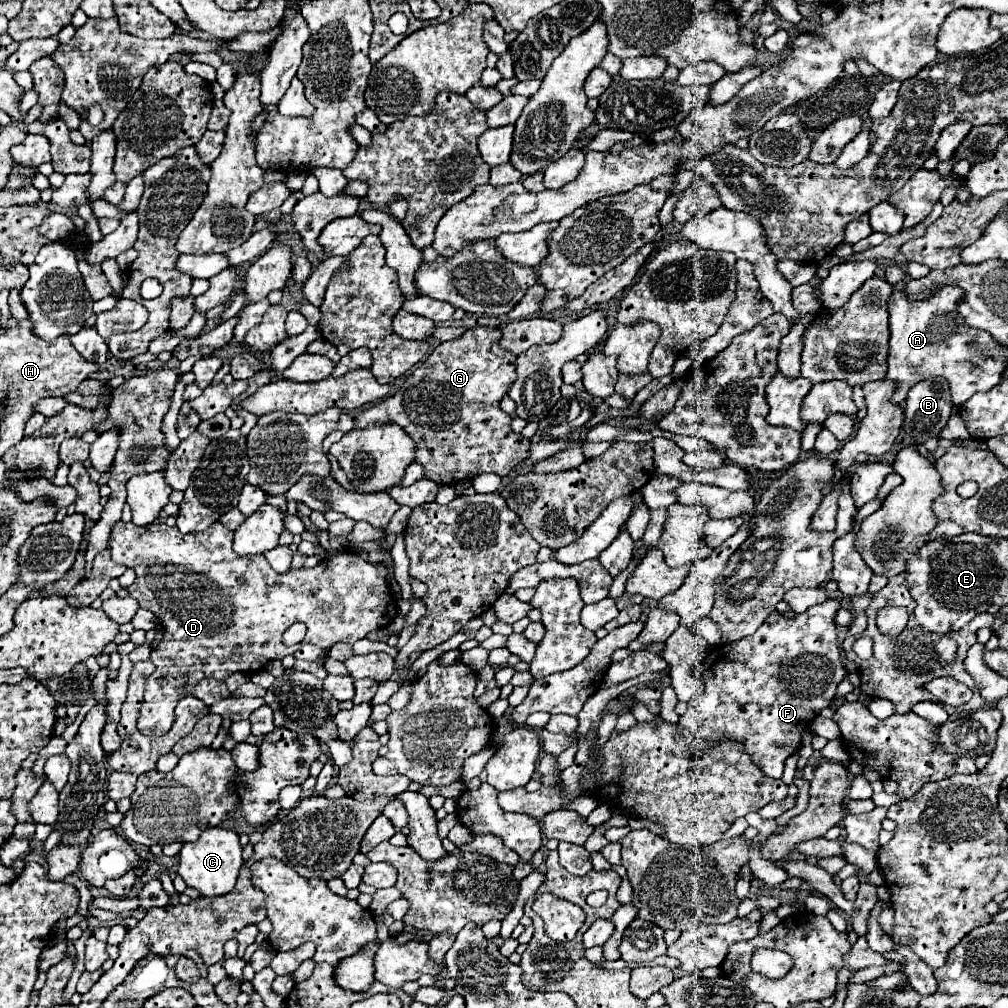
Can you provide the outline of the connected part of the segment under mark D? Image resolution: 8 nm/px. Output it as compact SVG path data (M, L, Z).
M122 520L114 524L110 548L114 562L134 568L136 572L136 580L128 588L128 594L138 600L142 608L150 610L164 628L162 642L150 654L156 670L146 680L144 702L138 716L138 730L146 736L162 736L172 728L178 700L202 678L212 676L216 680L226 680L236 672L252 674L262 670L272 660L282 660L284 656L294 654L296 646L288 648L282 644L284 630L288 630L294 622L304 622L308 626L304 638L306 644L330 648L336 642L354 644L368 632L388 626L396 616L396 602L386 584L388 570L382 564L376 566L362 560L350 550L320 562L314 568L276 574L262 554L254 558L238 558L232 550L232 532L220 522L214 522L204 532L182 534L178 528L158 522L150 526L136 526L134 522Z

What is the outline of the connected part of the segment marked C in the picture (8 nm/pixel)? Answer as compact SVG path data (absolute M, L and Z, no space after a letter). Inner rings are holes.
M206 828L196 842L182 846L178 858L180 858L178 874L182 876L182 880L190 888L200 890L202 896L206 896L206 898L216 898L216 896L228 894L236 884L240 866L244 864L238 834L234 830L226 830L226 828Z

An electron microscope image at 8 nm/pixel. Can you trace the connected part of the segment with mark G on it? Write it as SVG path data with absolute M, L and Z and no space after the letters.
M472 328L462 338L442 342L436 346L424 362L404 380L404 384L382 402L360 410L354 416L354 428L368 428L374 424L398 424L416 442L416 462L424 468L426 478L436 484L456 484L476 478L478 474L494 472L508 476L520 462L530 456L530 440L512 432L512 418L500 410L500 400L516 380L514 362L516 356L500 346L500 330L496 328Z

